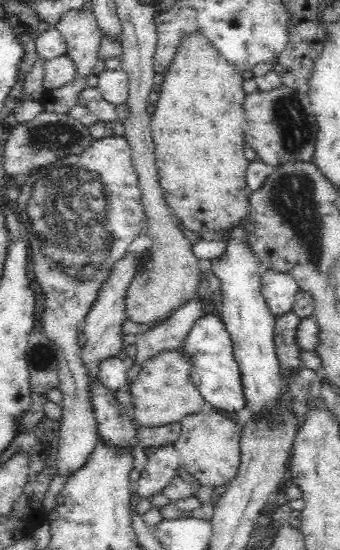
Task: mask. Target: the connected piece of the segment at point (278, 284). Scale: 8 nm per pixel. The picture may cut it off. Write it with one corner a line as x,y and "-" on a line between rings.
270,270
261,278
261,293
275,317
292,311
298,290
293,277
284,272

